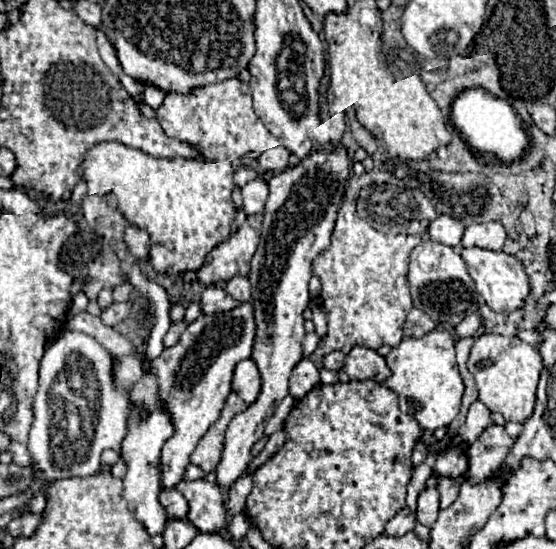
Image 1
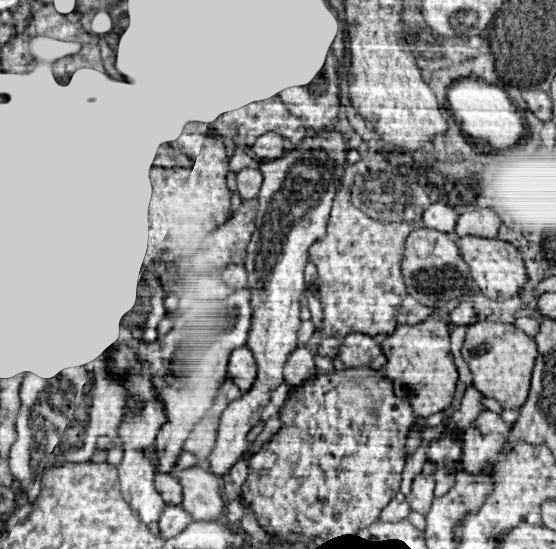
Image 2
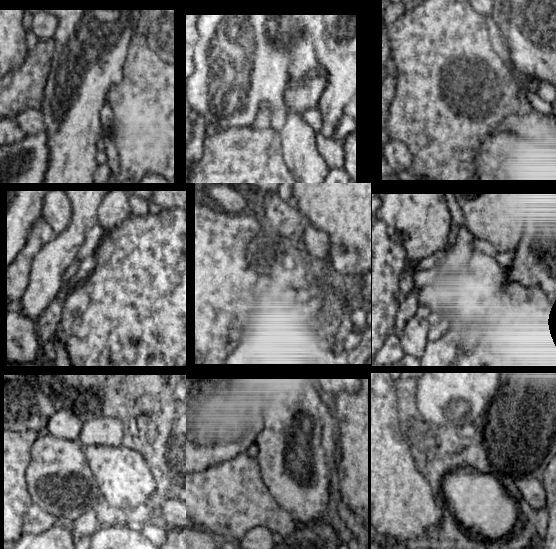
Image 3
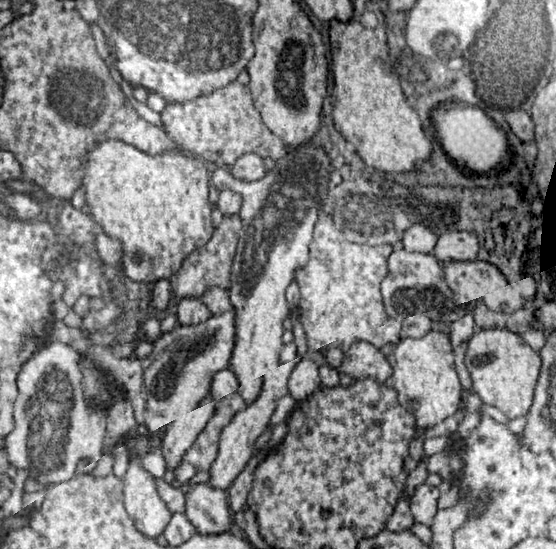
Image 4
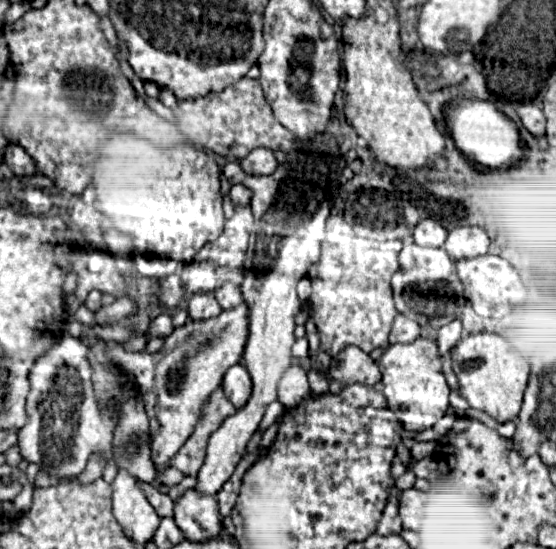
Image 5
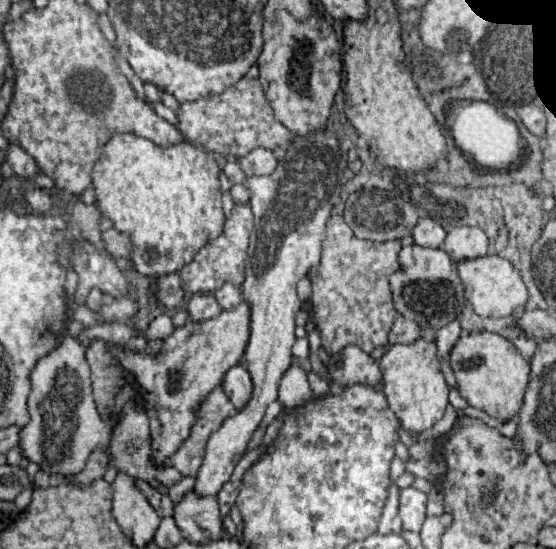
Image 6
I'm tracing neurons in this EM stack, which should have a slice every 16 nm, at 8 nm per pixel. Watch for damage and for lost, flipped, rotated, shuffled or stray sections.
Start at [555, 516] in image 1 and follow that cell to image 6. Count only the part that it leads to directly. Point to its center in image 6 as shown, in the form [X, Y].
[550, 537]

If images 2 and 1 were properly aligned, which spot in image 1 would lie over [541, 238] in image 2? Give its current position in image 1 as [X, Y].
[546, 250]

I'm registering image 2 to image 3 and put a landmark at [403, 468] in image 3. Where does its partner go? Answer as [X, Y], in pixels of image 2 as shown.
[410, 80]

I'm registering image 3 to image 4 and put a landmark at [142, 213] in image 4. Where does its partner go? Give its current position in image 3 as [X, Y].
[348, 205]

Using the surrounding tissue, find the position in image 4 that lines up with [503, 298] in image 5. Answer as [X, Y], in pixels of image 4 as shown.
[514, 293]

